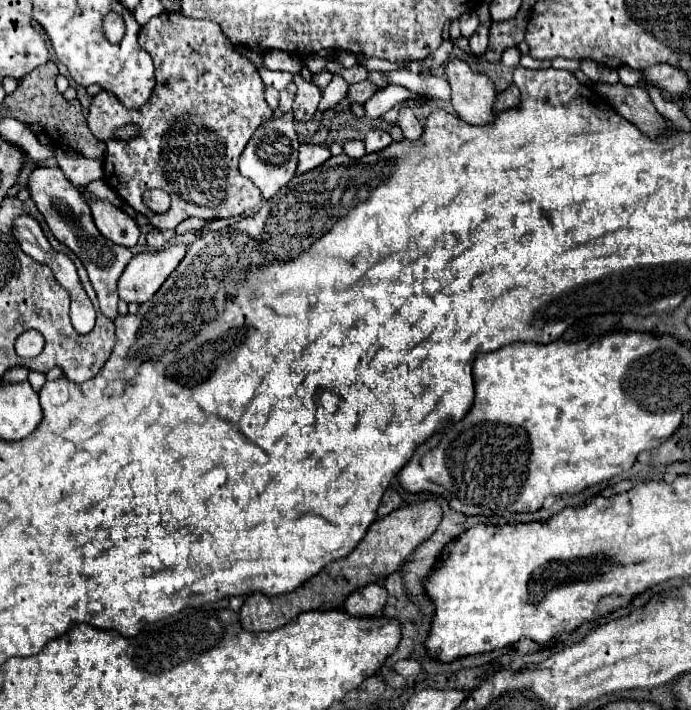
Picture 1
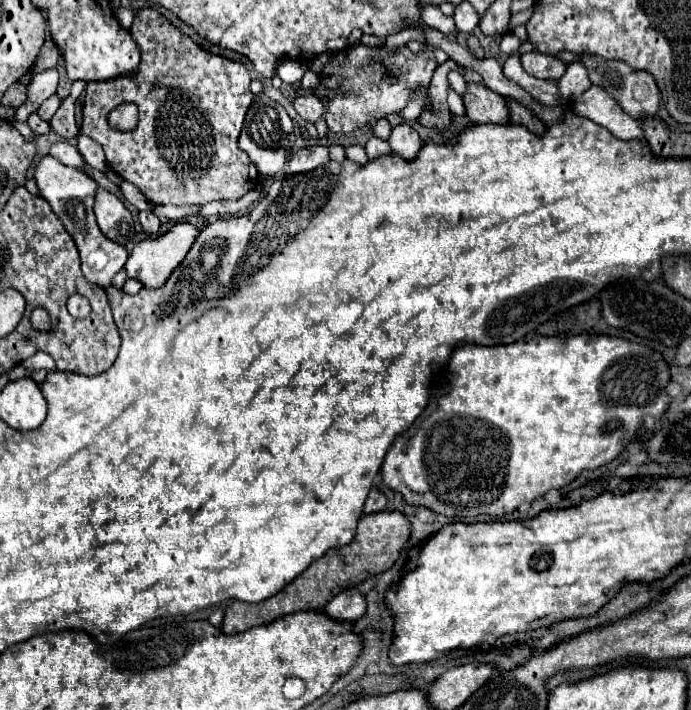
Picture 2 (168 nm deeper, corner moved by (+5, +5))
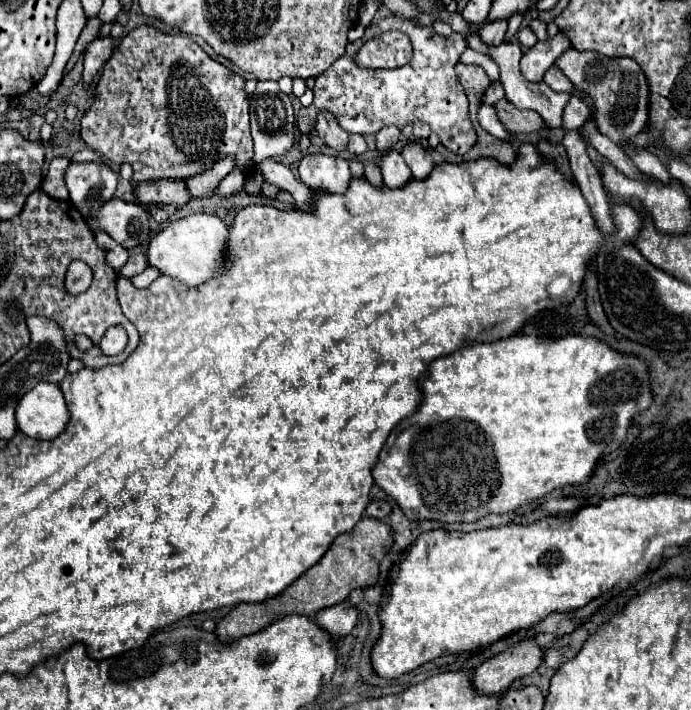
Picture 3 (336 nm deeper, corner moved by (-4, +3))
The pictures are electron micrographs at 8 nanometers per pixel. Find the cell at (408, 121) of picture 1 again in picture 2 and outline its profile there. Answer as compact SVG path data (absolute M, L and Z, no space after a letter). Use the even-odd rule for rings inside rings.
M400 123L392 129L392 135L388 139L390 147L394 153L398 153L404 161L414 161L420 147L422 147L422 139L420 135L408 125L408 123Z

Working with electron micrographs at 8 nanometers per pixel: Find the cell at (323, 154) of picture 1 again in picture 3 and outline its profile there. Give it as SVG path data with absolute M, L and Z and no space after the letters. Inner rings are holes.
M323 153L305 155L299 161L297 171L299 171L299 179L307 187L325 189L331 193L335 193L335 191L343 193L349 185L349 179L351 179L349 163L345 159L323 155Z

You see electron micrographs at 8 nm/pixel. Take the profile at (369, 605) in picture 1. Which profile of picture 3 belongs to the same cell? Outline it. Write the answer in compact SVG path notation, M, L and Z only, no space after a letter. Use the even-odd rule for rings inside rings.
M345 599L343 603L337 603L333 607L327 607L327 609L319 611L315 621L323 629L327 629L333 637L345 637L357 625L359 609L349 599Z

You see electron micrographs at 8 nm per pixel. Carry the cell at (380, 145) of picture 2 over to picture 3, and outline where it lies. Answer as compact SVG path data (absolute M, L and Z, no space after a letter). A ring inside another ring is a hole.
M387 151L381 155L381 175L387 187L403 187L411 179L411 171L399 151Z

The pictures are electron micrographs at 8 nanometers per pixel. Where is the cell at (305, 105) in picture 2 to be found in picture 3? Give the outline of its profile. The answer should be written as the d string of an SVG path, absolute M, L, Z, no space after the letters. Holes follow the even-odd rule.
M319 111L319 119L315 125L317 135L333 149L343 151L347 145L347 131L343 131L343 127L339 127L339 123L335 123L335 117L331 117L327 111Z

